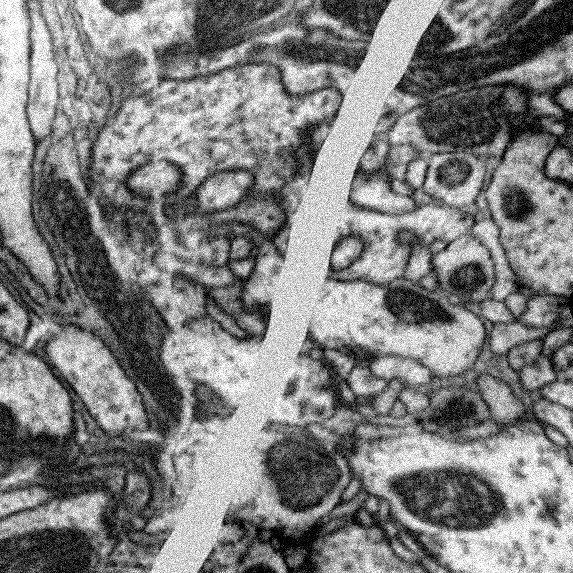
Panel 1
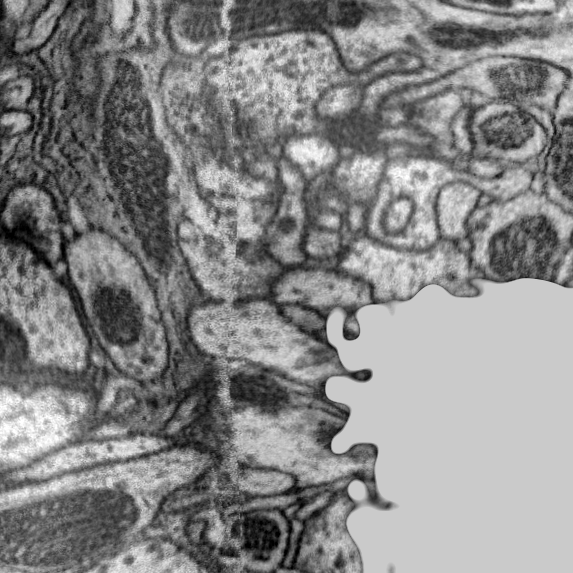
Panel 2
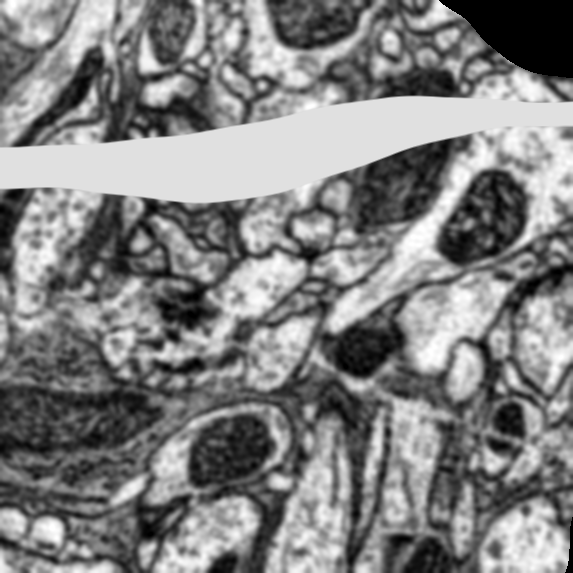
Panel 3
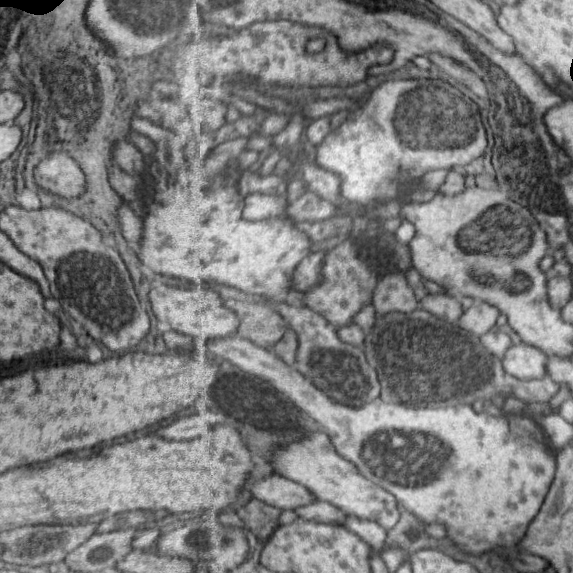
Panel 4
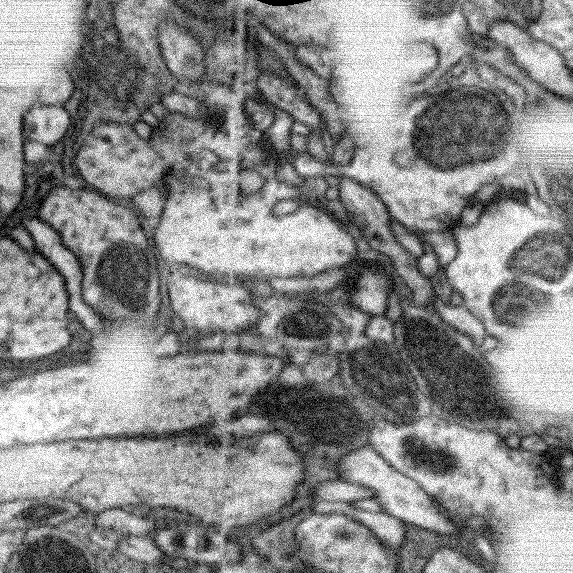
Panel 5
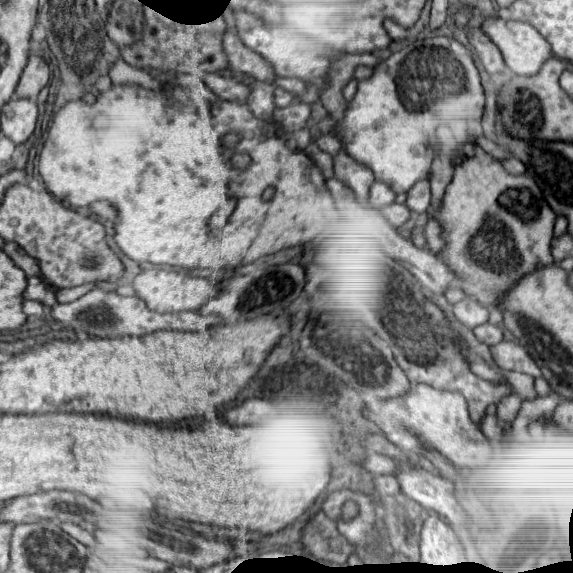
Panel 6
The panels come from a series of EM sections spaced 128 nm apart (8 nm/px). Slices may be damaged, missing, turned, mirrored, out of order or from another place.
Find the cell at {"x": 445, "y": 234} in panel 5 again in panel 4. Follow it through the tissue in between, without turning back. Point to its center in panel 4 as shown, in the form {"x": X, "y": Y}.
{"x": 405, "y": 232}

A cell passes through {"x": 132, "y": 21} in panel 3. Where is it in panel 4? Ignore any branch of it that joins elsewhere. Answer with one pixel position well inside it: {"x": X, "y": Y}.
{"x": 461, "y": 73}

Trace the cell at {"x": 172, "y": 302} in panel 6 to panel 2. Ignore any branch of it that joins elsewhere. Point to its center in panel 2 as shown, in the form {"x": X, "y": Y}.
{"x": 249, "y": 331}

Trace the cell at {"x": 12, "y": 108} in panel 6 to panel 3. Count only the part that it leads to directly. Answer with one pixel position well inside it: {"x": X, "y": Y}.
{"x": 48, "y": 534}

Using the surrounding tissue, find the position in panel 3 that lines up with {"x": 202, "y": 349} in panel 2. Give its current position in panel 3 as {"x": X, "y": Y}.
{"x": 289, "y": 378}

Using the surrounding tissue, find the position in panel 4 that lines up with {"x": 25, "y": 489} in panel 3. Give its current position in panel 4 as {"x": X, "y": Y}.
{"x": 20, "y": 116}

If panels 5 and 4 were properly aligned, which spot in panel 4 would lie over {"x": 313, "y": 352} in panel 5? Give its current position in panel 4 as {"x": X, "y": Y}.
{"x": 269, "y": 349}

